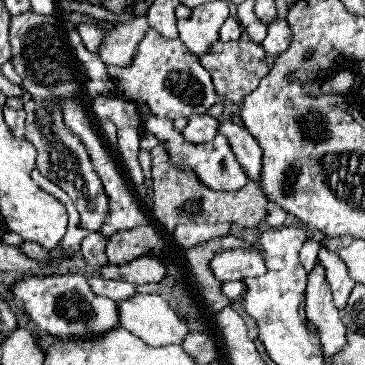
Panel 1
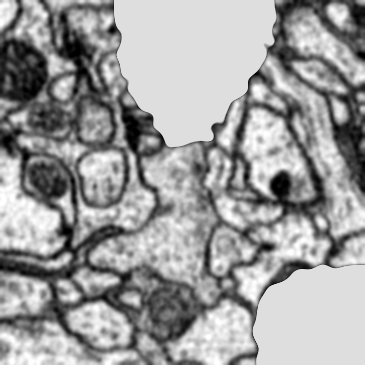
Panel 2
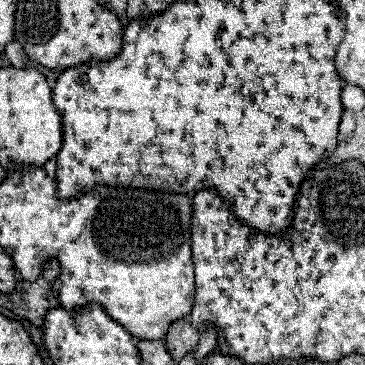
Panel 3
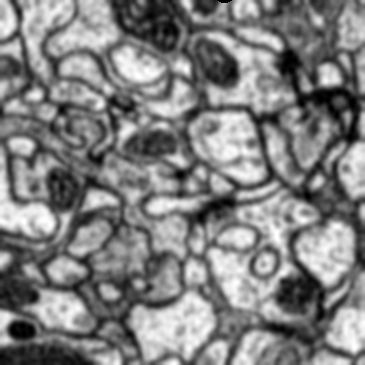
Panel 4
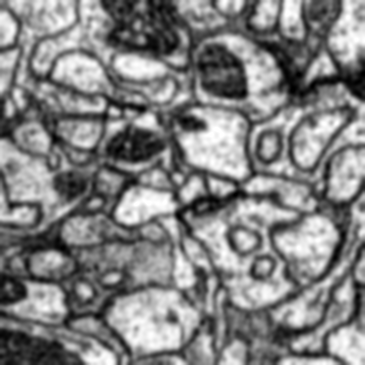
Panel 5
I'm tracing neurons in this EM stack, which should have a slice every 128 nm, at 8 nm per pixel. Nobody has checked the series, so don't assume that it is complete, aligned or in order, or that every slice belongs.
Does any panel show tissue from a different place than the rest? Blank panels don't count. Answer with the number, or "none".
3

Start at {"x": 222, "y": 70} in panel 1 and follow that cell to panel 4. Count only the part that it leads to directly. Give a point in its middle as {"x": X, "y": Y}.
{"x": 283, "y": 166}

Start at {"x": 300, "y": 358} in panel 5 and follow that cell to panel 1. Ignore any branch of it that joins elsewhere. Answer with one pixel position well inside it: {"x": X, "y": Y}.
{"x": 362, "y": 362}

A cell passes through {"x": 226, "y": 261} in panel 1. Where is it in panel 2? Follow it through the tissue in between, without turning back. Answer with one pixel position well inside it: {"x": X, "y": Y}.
{"x": 227, "y": 247}

